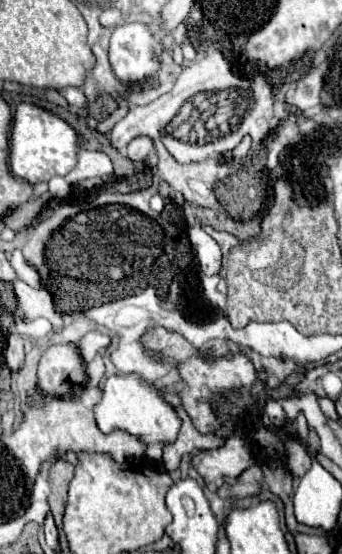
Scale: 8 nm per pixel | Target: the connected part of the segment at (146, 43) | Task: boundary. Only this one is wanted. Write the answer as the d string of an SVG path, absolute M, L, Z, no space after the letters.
M129 23L113 31L109 61L123 83L133 83L151 77L159 69L159 63L155 61L159 51L161 45L145 25Z

